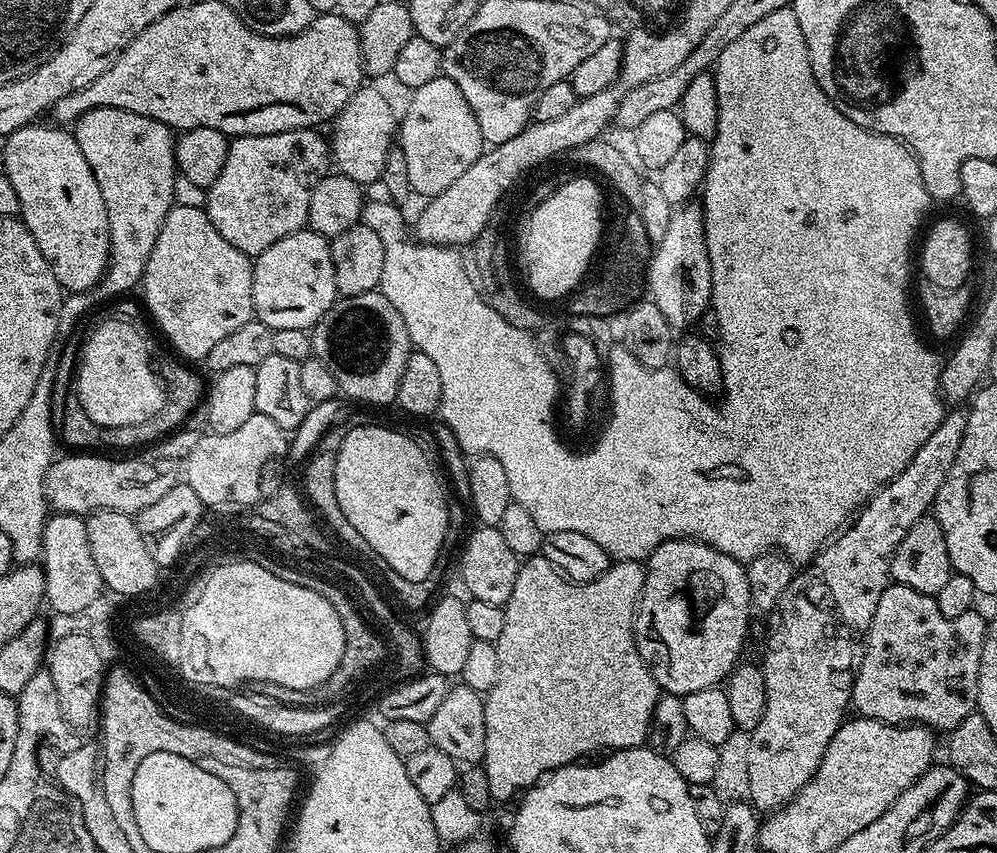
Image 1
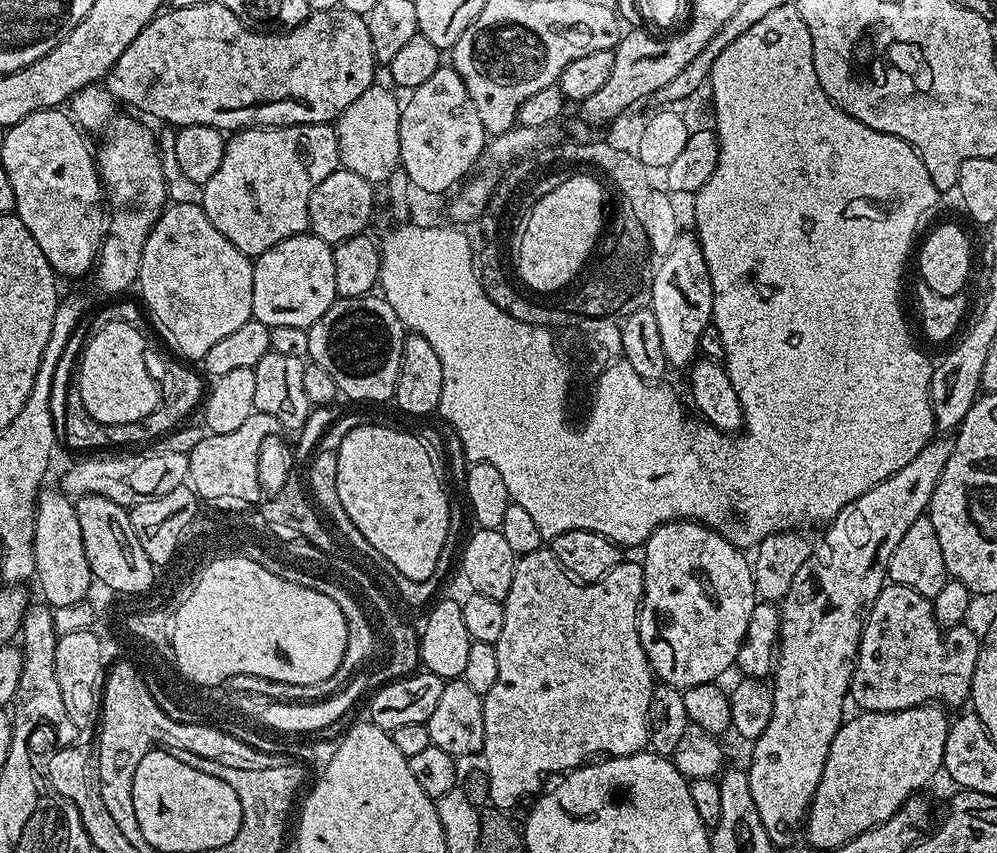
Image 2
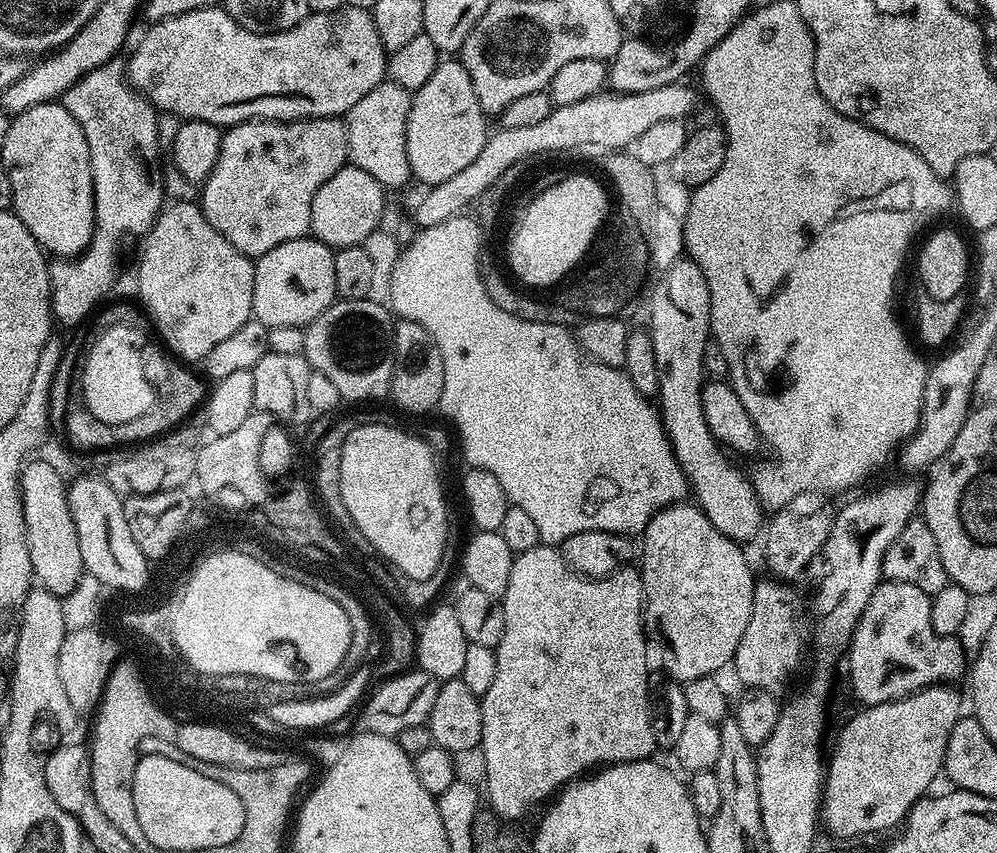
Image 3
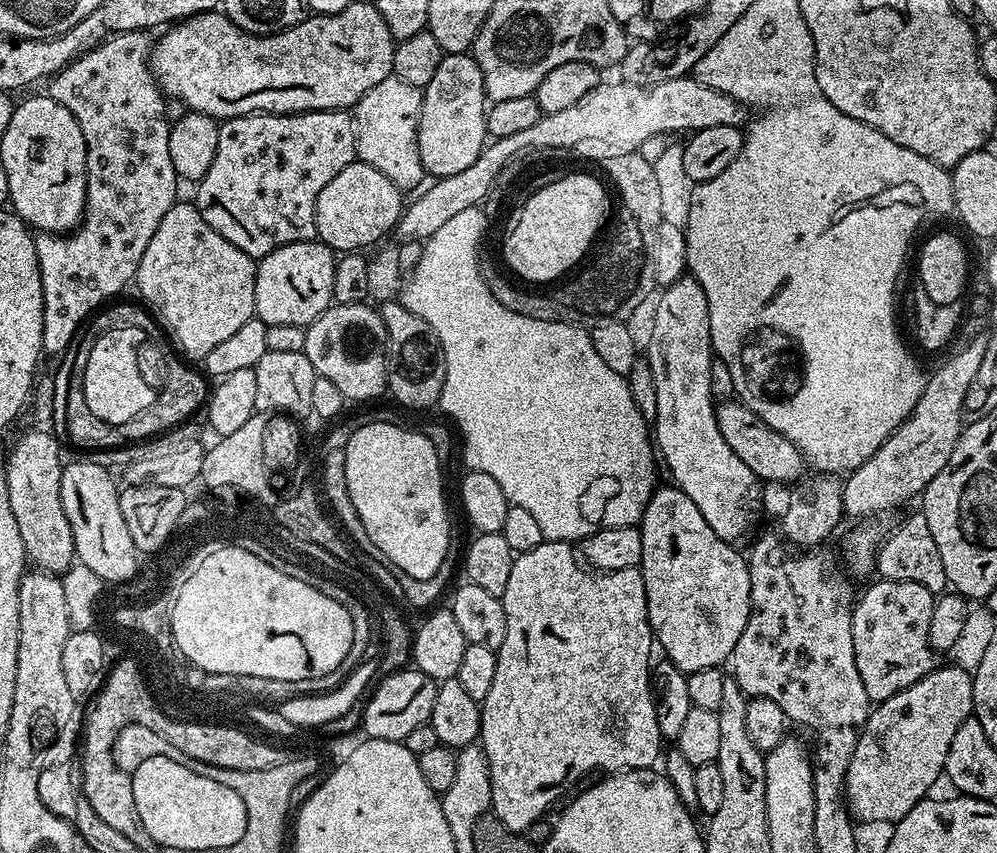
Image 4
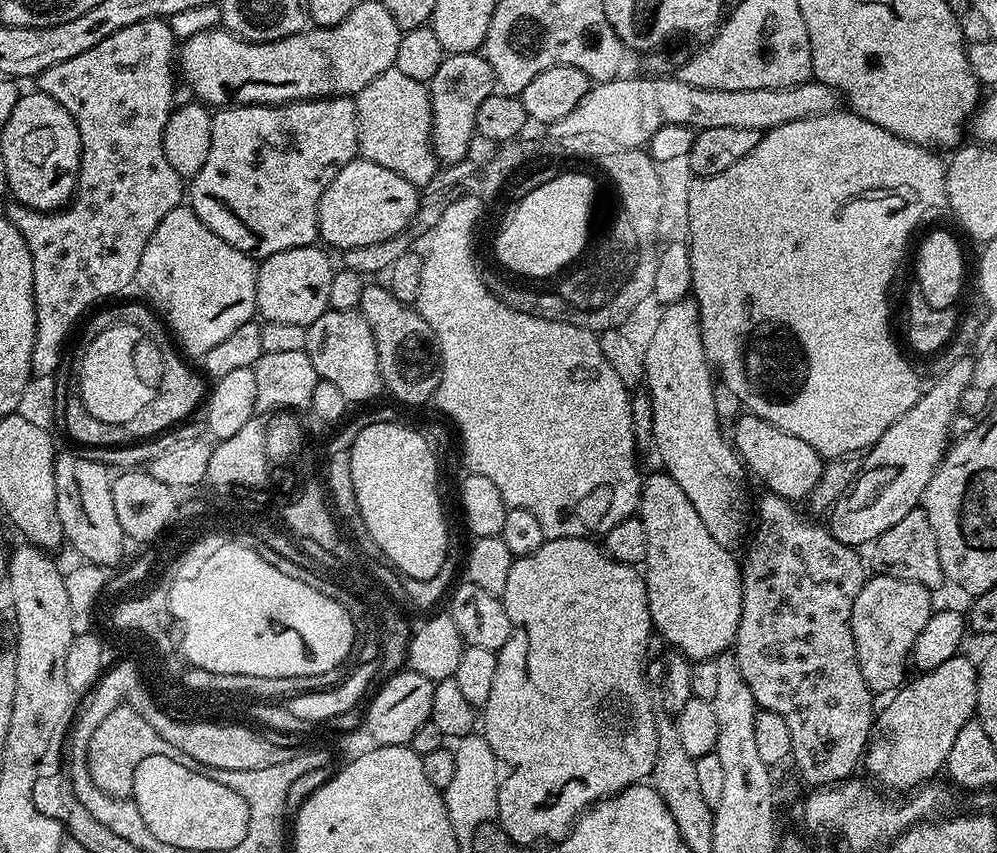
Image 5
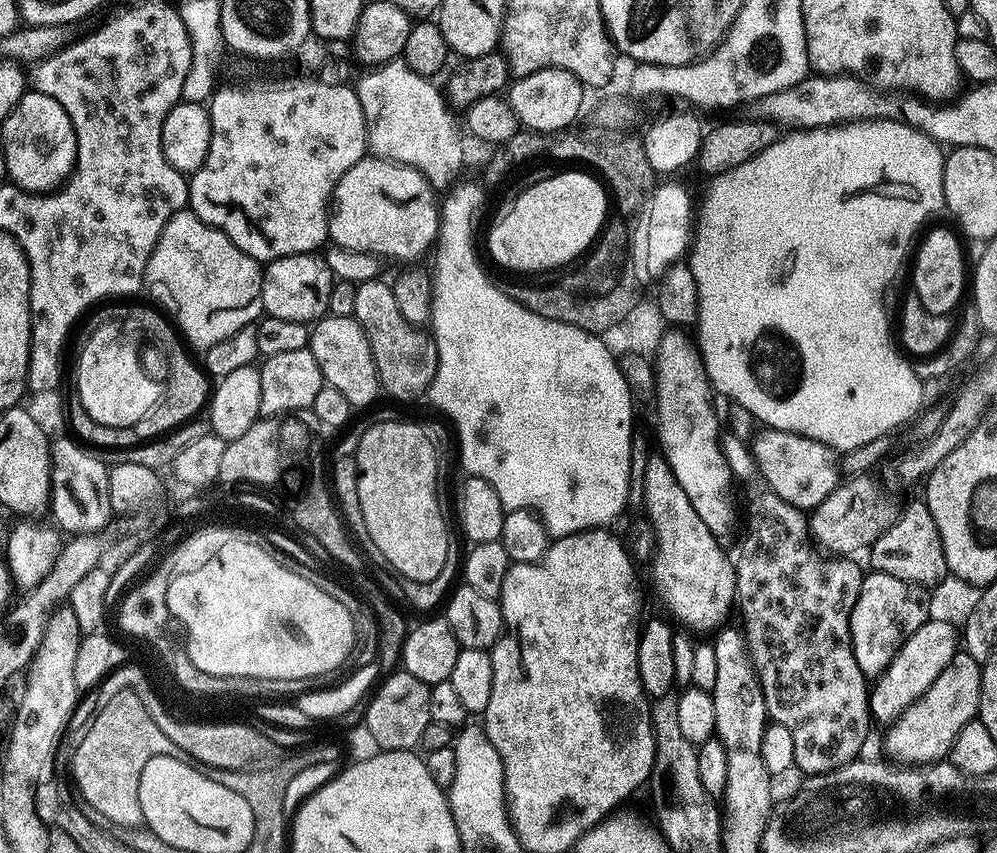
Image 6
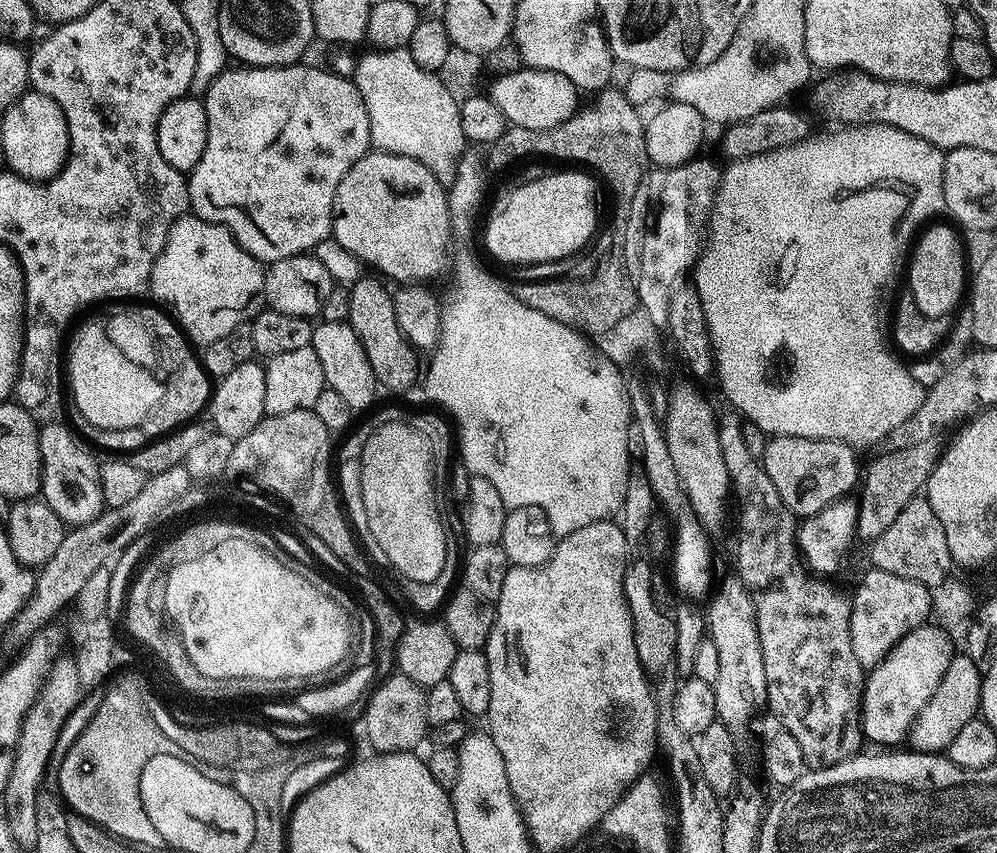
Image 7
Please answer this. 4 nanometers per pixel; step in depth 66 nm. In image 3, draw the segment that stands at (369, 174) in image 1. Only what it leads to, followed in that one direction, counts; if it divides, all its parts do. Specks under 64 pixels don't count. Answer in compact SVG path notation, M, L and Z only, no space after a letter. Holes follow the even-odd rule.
M385 82L374 86L366 98L354 102L354 106L346 114L346 123L348 126L348 158L351 167L358 170L366 170L374 182L378 182L385 190L400 188L404 183L413 179L410 162L407 160L407 116L410 114L413 97L409 89L398 86L391 82Z

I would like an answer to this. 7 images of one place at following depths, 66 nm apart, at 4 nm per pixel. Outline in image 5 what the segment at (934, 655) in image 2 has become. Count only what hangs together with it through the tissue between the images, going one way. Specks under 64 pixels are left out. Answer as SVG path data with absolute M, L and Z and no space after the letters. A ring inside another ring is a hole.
M872 574L865 579L858 598L854 598L852 633L854 634L858 666L862 670L862 678L873 694L895 693L905 683L906 677L909 675L907 672L908 668L910 669L912 648L918 642L918 634L922 634L922 630L926 630L926 622L930 622L934 611L932 596L933 593L926 586L922 586L918 582L906 582L903 578Z

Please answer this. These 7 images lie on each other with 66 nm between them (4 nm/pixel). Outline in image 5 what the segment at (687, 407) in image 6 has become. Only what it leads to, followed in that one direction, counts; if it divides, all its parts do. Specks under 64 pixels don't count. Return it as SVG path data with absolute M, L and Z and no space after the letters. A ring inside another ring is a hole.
M695 299L679 300L665 307L662 323L659 324L650 346L643 349L642 356L644 376L648 379L648 396L652 399L652 440L656 443L656 452L660 455L661 462L664 463L661 464L663 471L667 472L670 478L674 478L678 486L682 486L682 491L686 498L690 498L694 510L698 510L698 518L702 518L706 530L710 530L714 542L726 549L735 549L735 544L740 539L745 539L750 528L748 484L744 481L746 469L740 457L736 455L736 449L726 439L725 429L717 411L714 410L714 369L708 363L708 355L702 342L700 307L696 305Z

